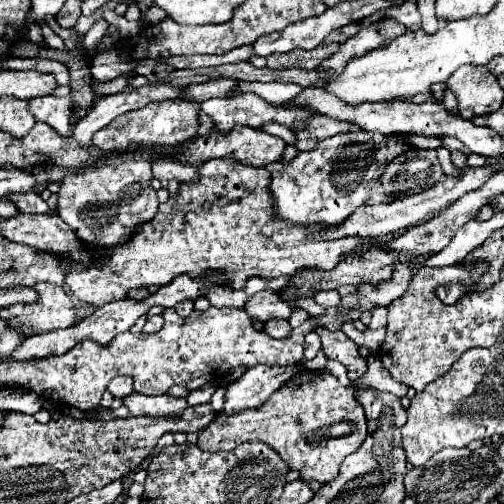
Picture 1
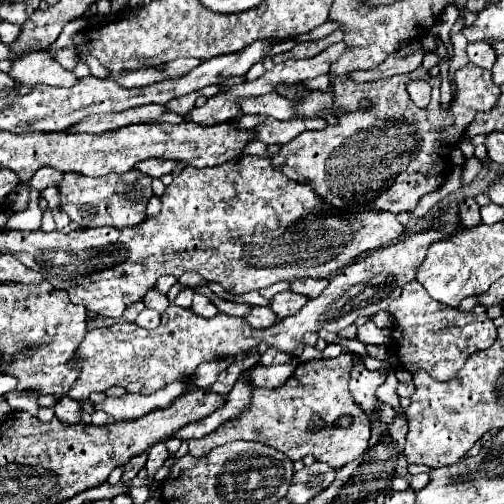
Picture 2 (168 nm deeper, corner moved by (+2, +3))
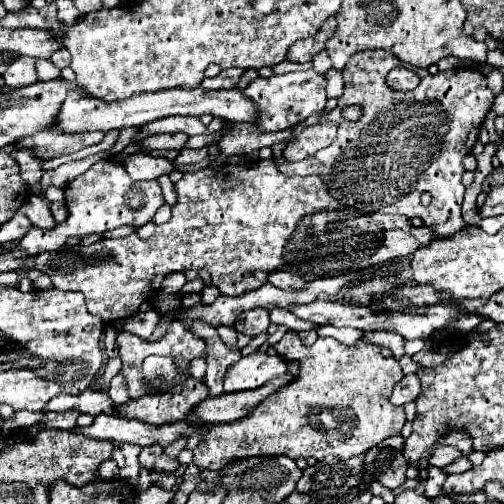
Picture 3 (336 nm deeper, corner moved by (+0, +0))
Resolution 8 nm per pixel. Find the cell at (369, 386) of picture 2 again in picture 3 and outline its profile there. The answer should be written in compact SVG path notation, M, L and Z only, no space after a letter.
M398 434L370 448L364 454L364 468L360 474L360 484L350 490L360 494L362 490L370 488L374 480L378 480L382 486L390 490L402 486L406 482L406 468L408 468L406 458L400 454L402 446L404 446L404 438Z

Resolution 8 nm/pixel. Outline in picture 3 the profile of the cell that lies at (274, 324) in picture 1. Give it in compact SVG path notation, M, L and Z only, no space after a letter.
M252 308L242 312L242 316L238 316L236 320L236 330L246 334L246 336L258 336L262 332L268 330L270 326L270 316L266 308Z

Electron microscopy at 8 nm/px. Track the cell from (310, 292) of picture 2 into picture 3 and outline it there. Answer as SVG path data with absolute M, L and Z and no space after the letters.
M272 272L268 276L268 282L278 286L278 288L304 288L306 286L306 280L296 276L296 274L290 274L290 272Z

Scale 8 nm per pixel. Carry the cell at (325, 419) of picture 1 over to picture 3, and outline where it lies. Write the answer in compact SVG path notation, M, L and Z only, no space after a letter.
M293 331L286 333L274 348L278 350L278 354L282 358L300 361L300 376L298 376L296 380L292 380L288 386L284 386L284 388L276 390L274 394L270 394L268 398L264 398L264 400L258 404L258 408L254 408L248 416L244 416L244 418L240 418L240 420L236 420L236 422L230 422L230 424L214 424L214 426L210 428L210 436L208 436L206 440L202 440L202 442L196 446L194 464L196 464L198 468L218 470L218 468L222 468L224 464L232 462L234 458L246 458L246 456L276 456L276 454L286 454L286 456L290 456L292 460L296 460L296 458L316 458L316 460L322 460L322 458L326 458L328 454L334 454L334 456L338 456L340 460L350 460L352 456L366 454L368 448L376 446L376 444L382 442L384 438L400 434L400 430L402 430L402 426L404 426L404 422L406 422L404 408L390 404L392 388L394 388L394 384L404 376L396 358L384 358L384 356L380 354L380 348L378 348L378 346L374 346L374 344L364 344L362 340L360 340L360 344L356 344L356 346L344 346L344 344L336 342L334 338L318 338L312 346L306 347L302 344L298 334Z

